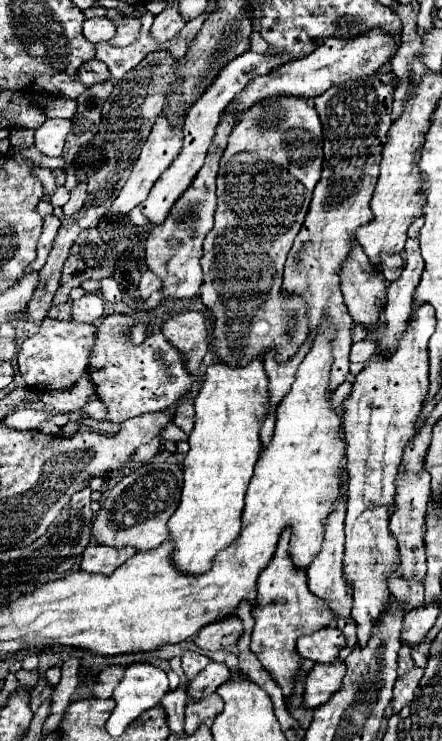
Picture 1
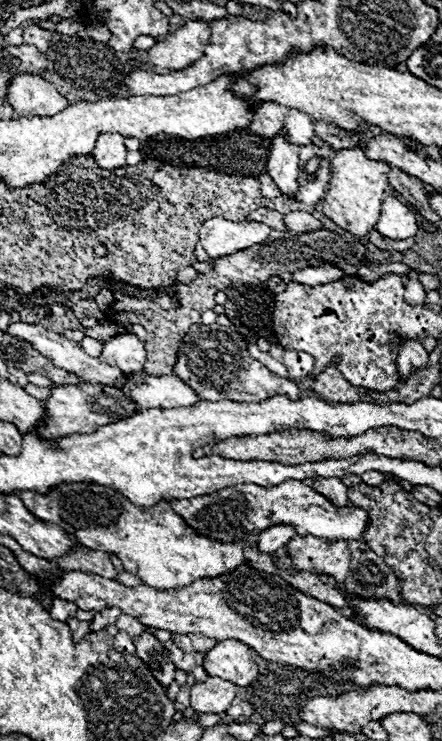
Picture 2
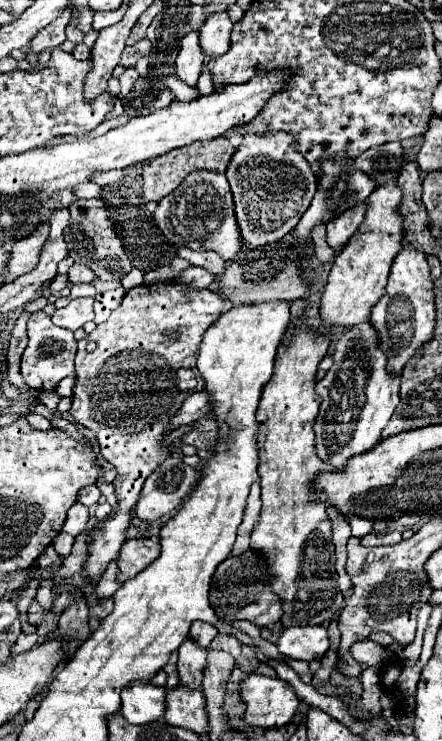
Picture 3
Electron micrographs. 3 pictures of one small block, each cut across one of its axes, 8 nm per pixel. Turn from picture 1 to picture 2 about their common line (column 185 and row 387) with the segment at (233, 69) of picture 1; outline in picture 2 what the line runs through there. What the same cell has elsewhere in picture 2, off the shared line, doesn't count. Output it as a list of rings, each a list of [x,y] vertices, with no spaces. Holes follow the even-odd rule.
[[[136,374],[136,380],[142,380],[142,386],[126,384],[122,386],[128,396],[132,396],[142,408],[180,408],[194,406],[200,402],[198,394],[184,384],[178,376],[150,376]]]

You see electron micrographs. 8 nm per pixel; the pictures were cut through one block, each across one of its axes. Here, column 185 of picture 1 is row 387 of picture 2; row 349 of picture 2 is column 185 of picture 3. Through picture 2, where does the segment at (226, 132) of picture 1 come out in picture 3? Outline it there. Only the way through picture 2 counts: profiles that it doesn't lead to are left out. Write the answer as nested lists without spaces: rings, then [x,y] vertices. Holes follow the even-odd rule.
[[[208,170],[192,172],[174,192],[170,192],[166,198],[158,202],[154,220],[158,228],[164,232],[164,236],[176,246],[188,246],[192,250],[216,250],[224,260],[232,260],[242,250],[242,234],[234,216],[234,198],[224,174],[214,174]]]

